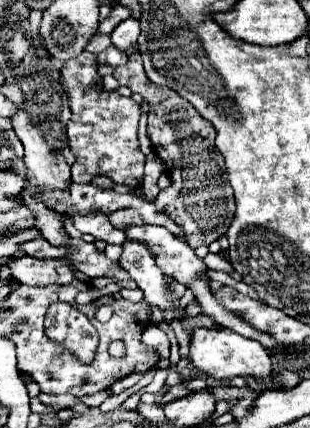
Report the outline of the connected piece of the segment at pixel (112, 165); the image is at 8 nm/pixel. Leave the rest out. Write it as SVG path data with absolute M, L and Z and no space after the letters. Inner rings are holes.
M90 52L64 62L60 68L72 108L72 118L68 122L68 144L76 156L72 164L72 182L90 182L94 176L108 176L116 184L136 190L142 186L144 174L144 154L138 144L140 104L118 92L106 92L96 68L96 54Z

